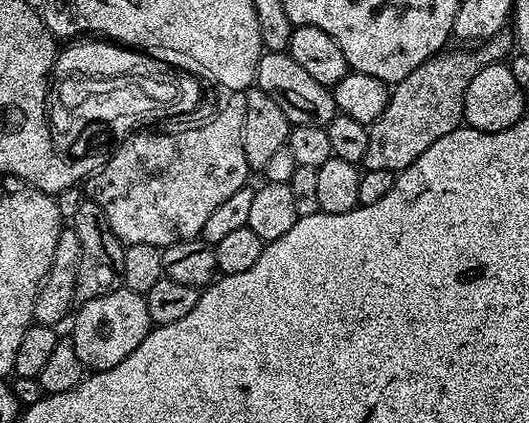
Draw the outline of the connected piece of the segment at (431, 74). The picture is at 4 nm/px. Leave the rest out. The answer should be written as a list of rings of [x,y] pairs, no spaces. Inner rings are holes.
[[[501,33],[468,49],[472,51],[445,49],[439,55],[434,55],[422,65],[418,65],[418,69],[414,69],[410,77],[406,77],[391,88],[386,109],[382,109],[382,117],[378,117],[369,126],[370,142],[366,145],[363,170],[382,169],[393,173],[405,171],[414,161],[418,161],[418,157],[422,157],[422,153],[426,153],[426,149],[430,149],[430,145],[434,145],[434,141],[438,141],[438,137],[454,133],[454,129],[458,129],[464,123],[464,98],[466,89],[470,89],[470,81],[474,81],[474,77],[486,65],[507,60],[513,47],[513,40],[507,34]]]

